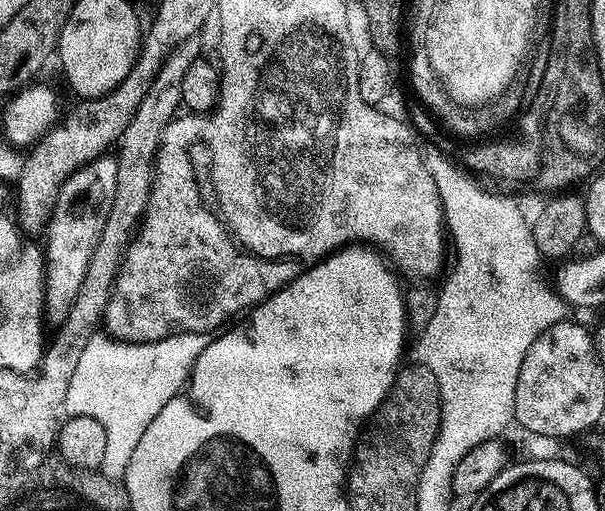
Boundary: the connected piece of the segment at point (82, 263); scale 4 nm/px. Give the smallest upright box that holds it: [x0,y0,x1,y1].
[44,156,117,323]

